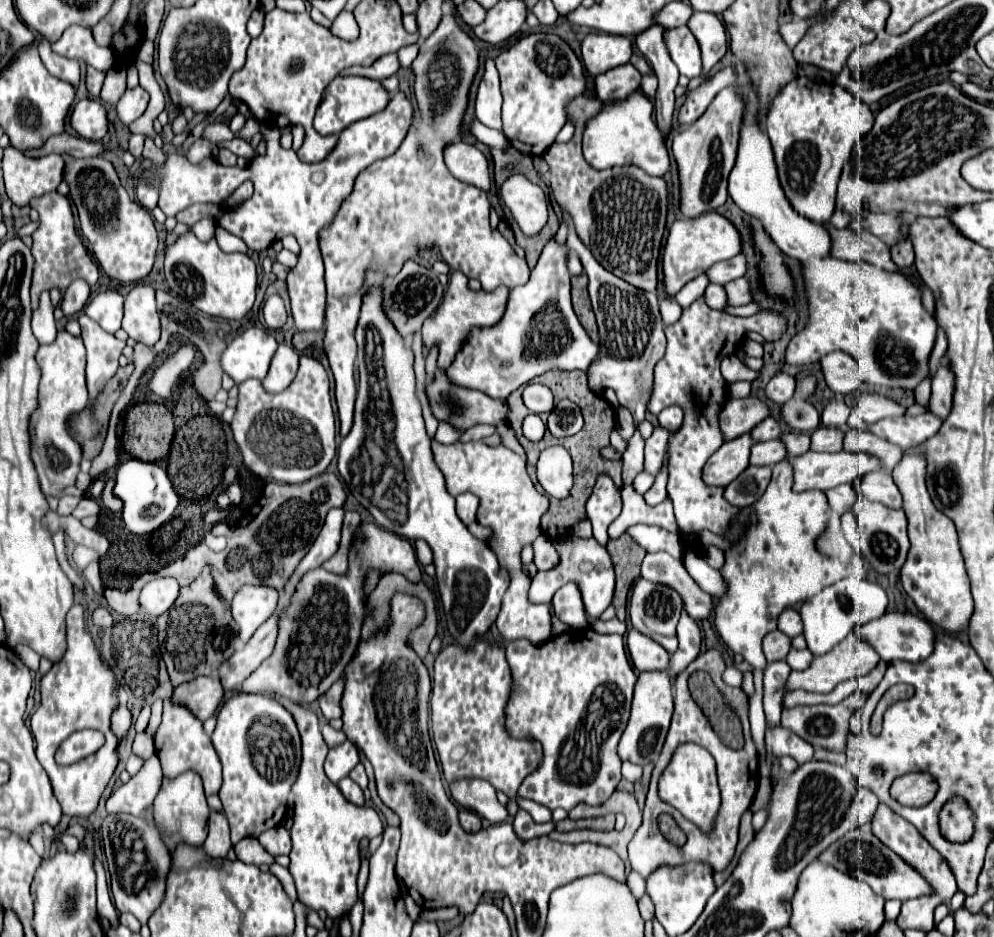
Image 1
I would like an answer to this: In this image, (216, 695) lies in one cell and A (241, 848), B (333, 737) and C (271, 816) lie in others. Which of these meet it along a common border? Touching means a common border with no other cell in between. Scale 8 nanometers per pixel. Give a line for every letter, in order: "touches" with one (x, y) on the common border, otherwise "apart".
A: apart
B: apart
C: touches (220, 705)

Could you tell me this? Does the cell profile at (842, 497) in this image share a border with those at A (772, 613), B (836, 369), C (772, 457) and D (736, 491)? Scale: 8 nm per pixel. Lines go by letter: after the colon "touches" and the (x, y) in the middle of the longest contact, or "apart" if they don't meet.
A: touches (827, 499)
B: apart
C: apart
D: apart

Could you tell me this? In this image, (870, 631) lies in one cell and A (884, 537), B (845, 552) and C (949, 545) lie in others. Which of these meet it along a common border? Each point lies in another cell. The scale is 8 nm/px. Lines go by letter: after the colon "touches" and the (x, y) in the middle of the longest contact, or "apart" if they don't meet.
A: apart
B: apart
C: touches (928, 621)

